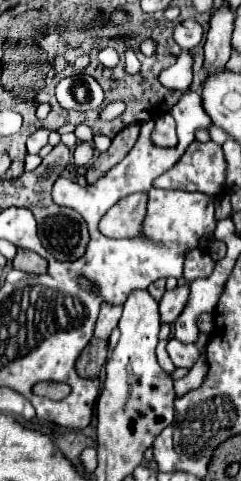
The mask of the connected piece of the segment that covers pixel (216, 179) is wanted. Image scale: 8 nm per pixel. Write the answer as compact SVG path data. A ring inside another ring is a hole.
M193 141L179 163L153 181L155 187L219 195L225 181L223 151L217 143Z

